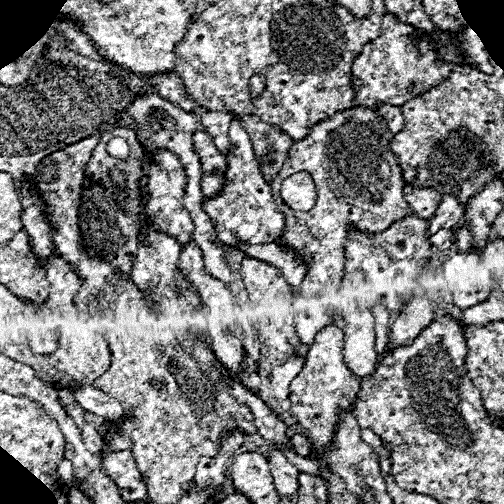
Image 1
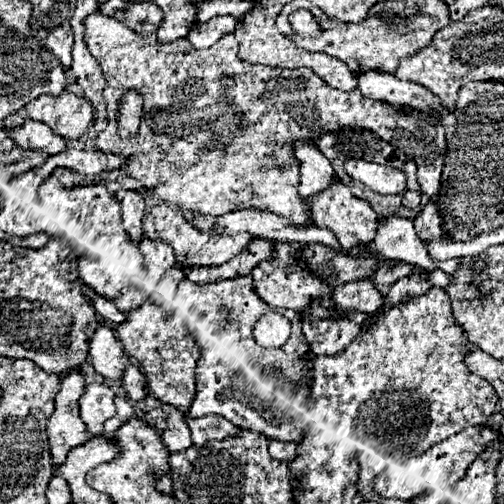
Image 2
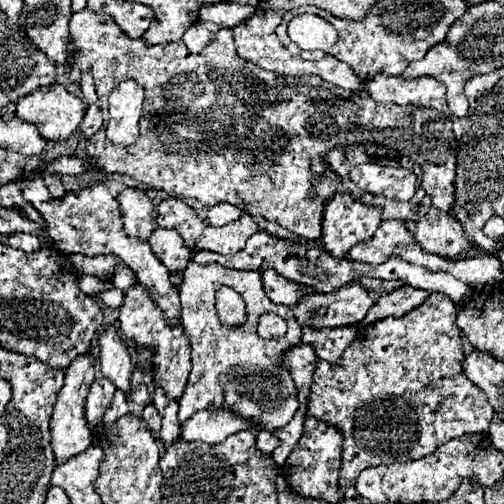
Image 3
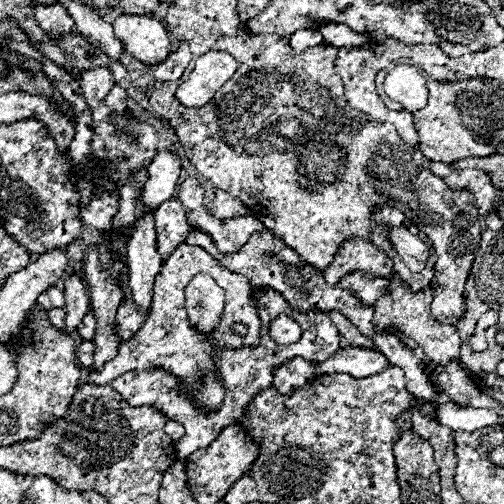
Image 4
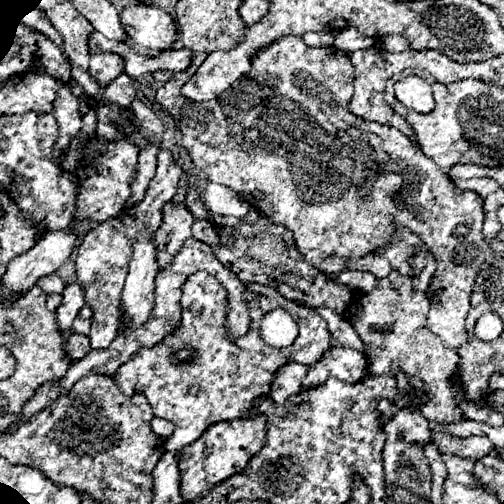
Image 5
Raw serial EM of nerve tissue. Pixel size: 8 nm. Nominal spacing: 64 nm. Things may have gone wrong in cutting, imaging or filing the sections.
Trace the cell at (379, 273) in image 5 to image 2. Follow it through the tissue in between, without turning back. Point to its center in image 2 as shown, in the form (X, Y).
(352, 220)

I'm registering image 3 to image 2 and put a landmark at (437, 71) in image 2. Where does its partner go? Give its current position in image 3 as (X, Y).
(449, 67)

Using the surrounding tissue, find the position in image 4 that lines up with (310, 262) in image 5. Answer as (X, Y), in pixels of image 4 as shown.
(310, 259)

